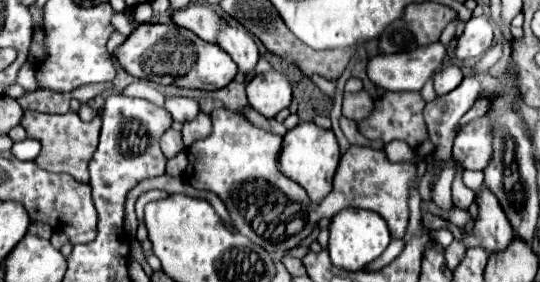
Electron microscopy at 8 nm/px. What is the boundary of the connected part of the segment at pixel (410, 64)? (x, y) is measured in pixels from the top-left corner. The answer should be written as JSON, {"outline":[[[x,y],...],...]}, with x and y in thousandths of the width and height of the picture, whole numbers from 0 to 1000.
{"outline":[[[815,145],[759,188],[696,195],[681,216],[681,273],[715,323],[778,323],[822,209],[826,167]]]}

